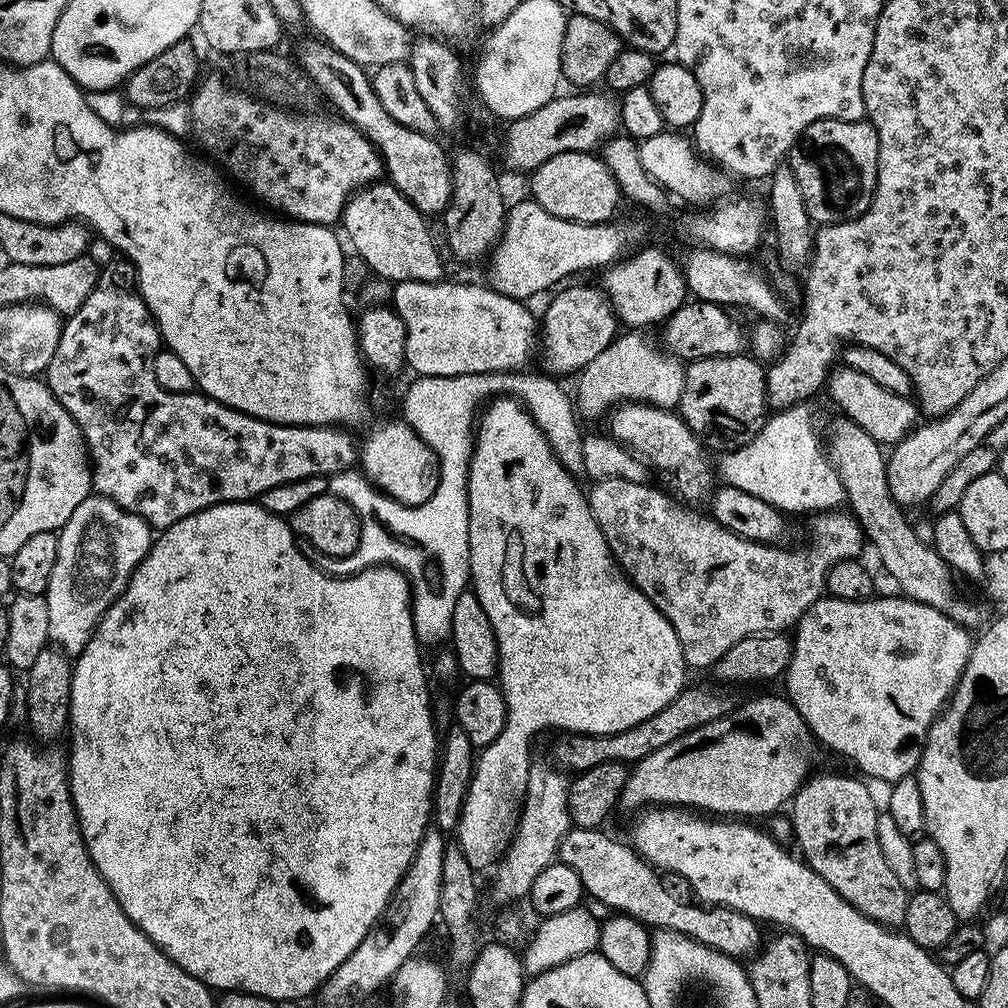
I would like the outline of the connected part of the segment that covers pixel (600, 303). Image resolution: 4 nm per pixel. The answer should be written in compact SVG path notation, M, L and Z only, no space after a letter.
M599 287L563 288L549 302L544 320L542 316L542 331L538 336L539 347L544 347L543 371L548 374L579 373L581 368L598 358L598 354L602 354L602 350L606 350L606 346L610 346L610 342L618 335L616 314L608 303L607 295Z

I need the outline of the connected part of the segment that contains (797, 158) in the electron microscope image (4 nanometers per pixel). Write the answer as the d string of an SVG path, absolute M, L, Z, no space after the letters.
M815 120L796 139L786 163L798 182L798 190L802 190L802 202L813 225L841 224L858 218L870 206L878 178L878 134L864 120Z

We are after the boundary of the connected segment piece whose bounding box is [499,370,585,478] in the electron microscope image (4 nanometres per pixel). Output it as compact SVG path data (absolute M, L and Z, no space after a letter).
M515 371L511 374L504 374L499 377L501 393L515 398L532 415L532 421L542 430L542 434L548 439L548 445L552 447L552 453L558 458L558 462L580 478L585 475L584 459L582 458L582 431L576 425L578 413L574 407L574 400L571 395L564 393L564 388L559 384L559 379L548 374L540 376L527 376L527 371Z

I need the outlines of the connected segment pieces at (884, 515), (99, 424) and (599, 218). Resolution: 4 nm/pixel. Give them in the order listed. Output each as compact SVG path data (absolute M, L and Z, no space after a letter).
M840 418L828 432L826 455L840 476L851 515L859 522L869 545L874 546L883 568L899 587L897 589L907 599L946 612L961 627L974 628L978 625L982 618L981 608L976 604L954 600L947 564L935 548L916 534L903 514L905 511L890 497L886 452L882 445L870 438L870 434L866 434L866 430L858 427L853 420Z
M101 279L96 289L89 294L86 302L78 306L78 310L72 316L63 321L60 337L58 338L58 350L54 350L54 358L50 358L50 366L46 373L48 389L58 398L58 402L76 419L76 425L80 433L84 435L84 442L88 446L88 454L92 465L92 487L97 493L110 498L119 508L140 516L153 529L163 530L169 528L174 522L186 518L190 514L200 512L204 508L212 508L216 504L234 504L237 502L252 502L263 496L266 490L274 486L289 484L302 478L322 476L333 478L339 472L344 472L358 460L357 445L352 445L352 440L344 432L339 432L336 426L311 426L274 424L266 420L259 420L245 412L235 412L233 408L227 408L222 402L209 400L207 396L196 390L179 390L180 392L167 392L160 385L161 377L154 370L152 357L161 347L160 330L156 327L156 321L152 318L144 299L135 291L123 288L116 280Z
M566 151L554 154L542 166L535 169L530 180L533 201L548 214L580 224L607 223L613 219L616 206L621 203L622 193L603 159L592 152Z

